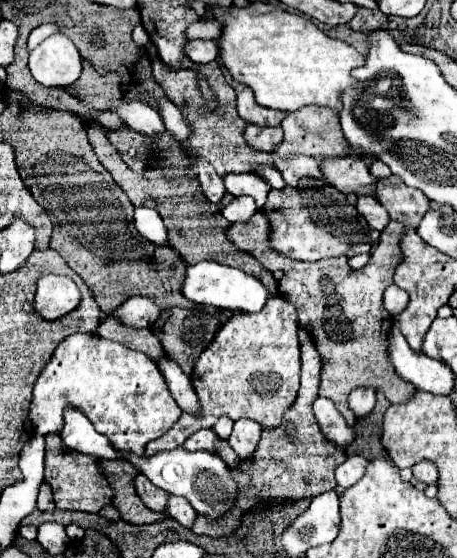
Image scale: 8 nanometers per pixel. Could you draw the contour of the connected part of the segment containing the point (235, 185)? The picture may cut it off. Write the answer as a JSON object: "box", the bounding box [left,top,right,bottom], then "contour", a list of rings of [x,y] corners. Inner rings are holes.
{"box":[225,172,271,208],"contour":[[[245,172],[245,174],[227,174],[225,178],[225,188],[229,194],[233,196],[251,196],[257,202],[257,208],[261,208],[267,200],[267,192],[271,190],[271,186],[259,178],[257,174]]]}

